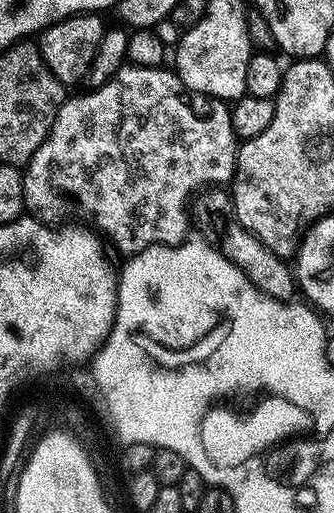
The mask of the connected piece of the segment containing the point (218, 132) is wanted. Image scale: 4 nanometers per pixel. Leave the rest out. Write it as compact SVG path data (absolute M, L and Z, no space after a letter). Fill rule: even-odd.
M123 66L103 86L82 91L82 96L70 95L66 99L55 114L55 122L51 126L47 138L39 146L39 150L35 150L35 154L23 168L22 188L25 195L25 208L36 219L50 226L57 226L62 222L69 221L88 222L98 233L104 234L106 237L109 235L113 239L114 246L119 251L125 252L124 254L142 252L144 248L149 248L153 244L179 244L186 239L188 232L185 231L191 228L191 212L187 207L191 197L204 186L225 186L232 181L233 171L237 169L239 141L231 130L230 105L223 100L214 100L212 96L190 92L185 87L185 83L178 78L176 71L169 69L168 72L167 69L168 67L165 66L160 68Z

